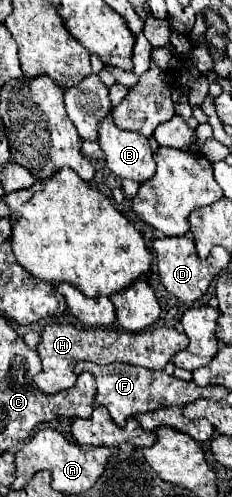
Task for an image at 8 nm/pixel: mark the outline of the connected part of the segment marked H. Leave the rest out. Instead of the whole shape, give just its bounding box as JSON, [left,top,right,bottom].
[34,322,188,394]

